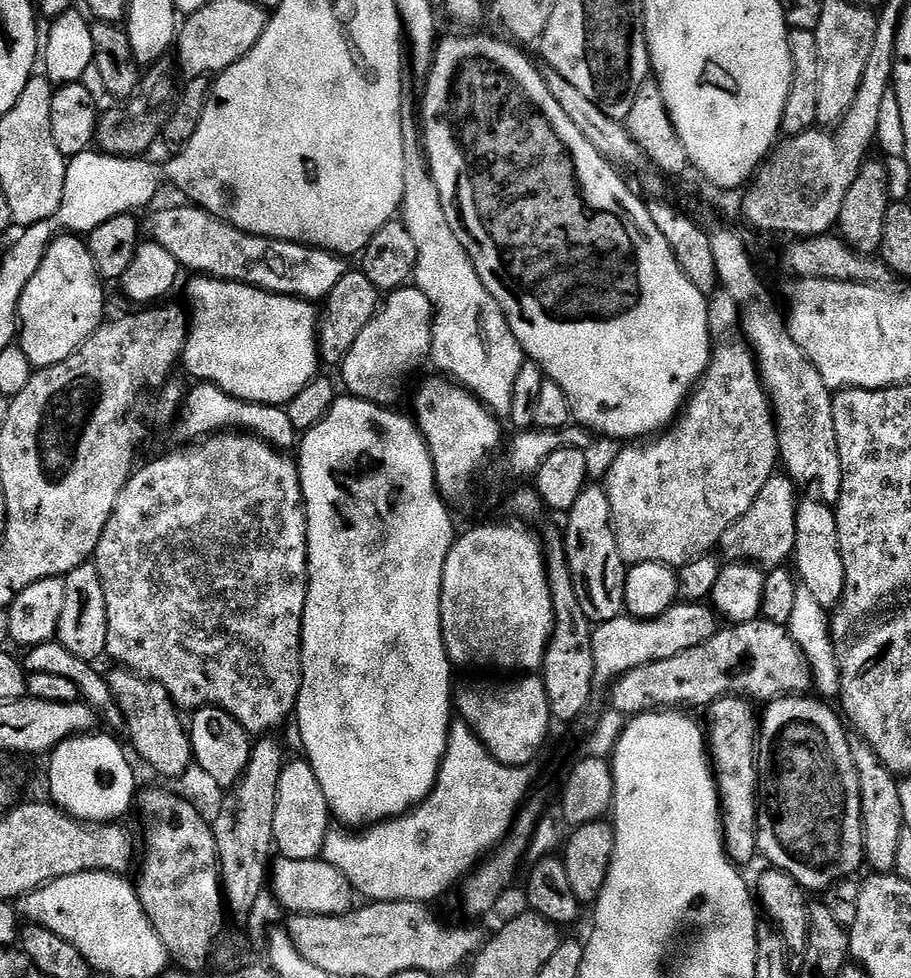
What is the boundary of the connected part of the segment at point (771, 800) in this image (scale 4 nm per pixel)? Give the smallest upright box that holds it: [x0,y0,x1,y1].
[756,694,865,894]

